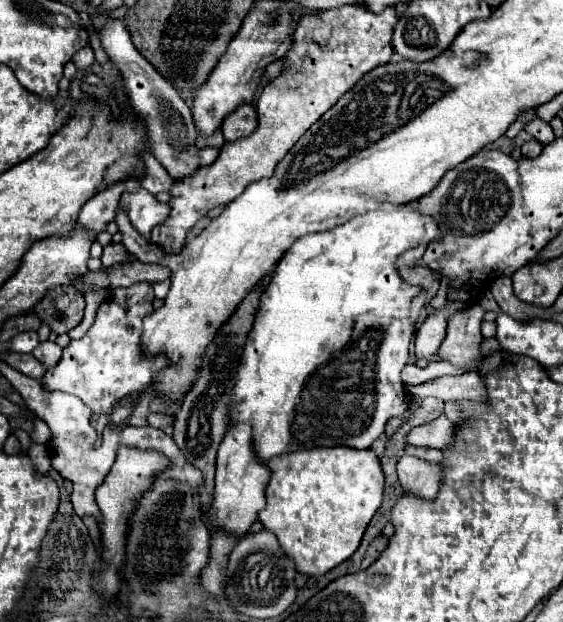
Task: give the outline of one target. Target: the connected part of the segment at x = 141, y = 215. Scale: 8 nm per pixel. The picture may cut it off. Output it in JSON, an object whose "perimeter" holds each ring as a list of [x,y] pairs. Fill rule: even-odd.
{"perimeter":[[[136,182],[126,184],[126,190],[124,190],[118,206],[128,214],[132,226],[144,238],[148,238],[152,228],[158,226],[170,212],[170,208],[166,204],[158,202],[150,192],[146,192]]]}

